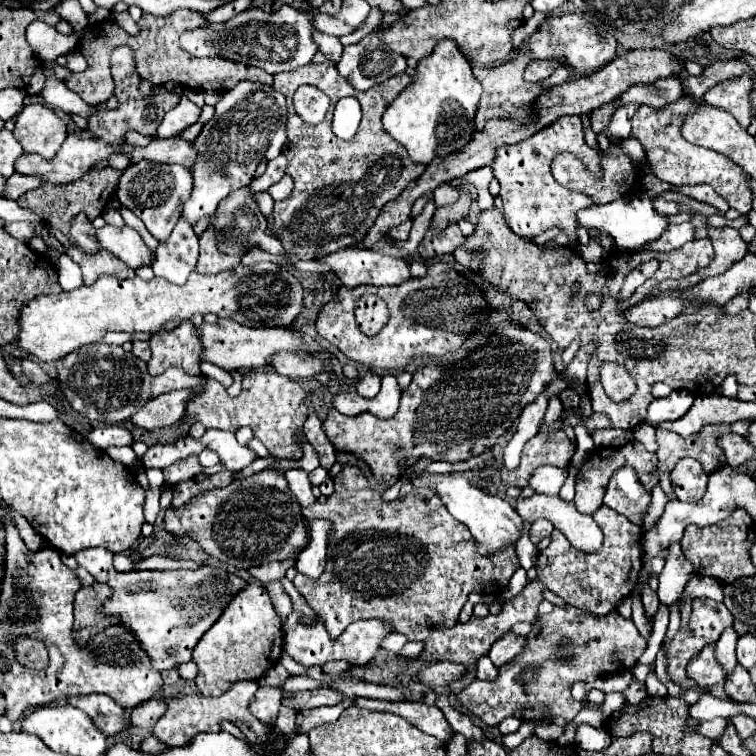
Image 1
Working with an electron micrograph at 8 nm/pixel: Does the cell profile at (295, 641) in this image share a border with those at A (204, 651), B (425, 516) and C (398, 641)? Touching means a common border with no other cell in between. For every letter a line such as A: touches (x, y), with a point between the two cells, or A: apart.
A: touches (282, 637)
B: touches (323, 620)
C: touches (383, 638)

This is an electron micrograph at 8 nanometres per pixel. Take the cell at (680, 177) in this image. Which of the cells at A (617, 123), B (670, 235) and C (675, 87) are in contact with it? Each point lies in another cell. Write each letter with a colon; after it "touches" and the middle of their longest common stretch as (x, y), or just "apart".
A: touches (631, 119)
B: apart
C: touches (663, 106)

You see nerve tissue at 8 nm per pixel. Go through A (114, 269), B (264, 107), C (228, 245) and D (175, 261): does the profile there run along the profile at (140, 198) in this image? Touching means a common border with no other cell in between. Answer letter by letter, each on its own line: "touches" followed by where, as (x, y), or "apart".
A: apart
B: touches (190, 193)
C: apart
D: touches (172, 230)

